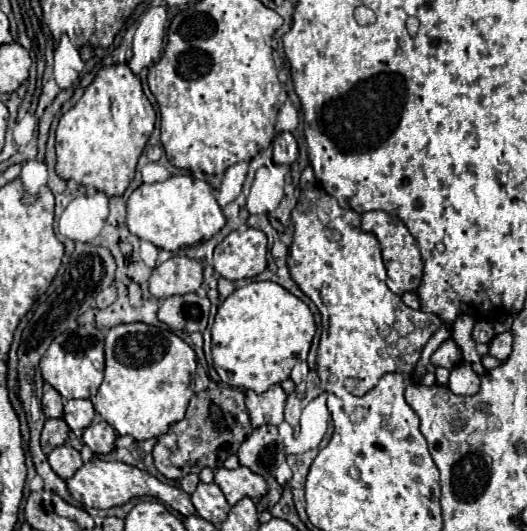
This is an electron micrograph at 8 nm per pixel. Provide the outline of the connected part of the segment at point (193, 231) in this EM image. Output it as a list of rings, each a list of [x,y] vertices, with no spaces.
[[[176,174],[164,182],[142,184],[134,190],[128,198],[126,224],[134,236],[152,242],[156,248],[176,252],[178,248],[210,240],[226,224],[226,218],[208,182],[190,174]]]

